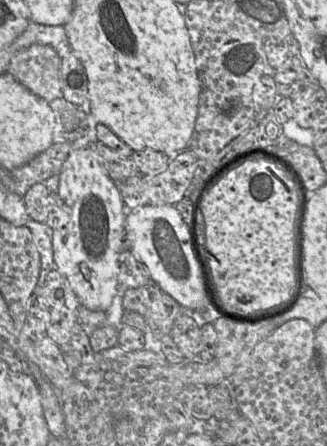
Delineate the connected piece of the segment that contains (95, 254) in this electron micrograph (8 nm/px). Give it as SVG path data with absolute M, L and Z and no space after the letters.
M93 145L73 149L59 174L59 185L52 212L52 249L56 269L67 279L78 301L93 311L106 311L118 290L120 255L126 248L127 208L117 184L110 178Z

